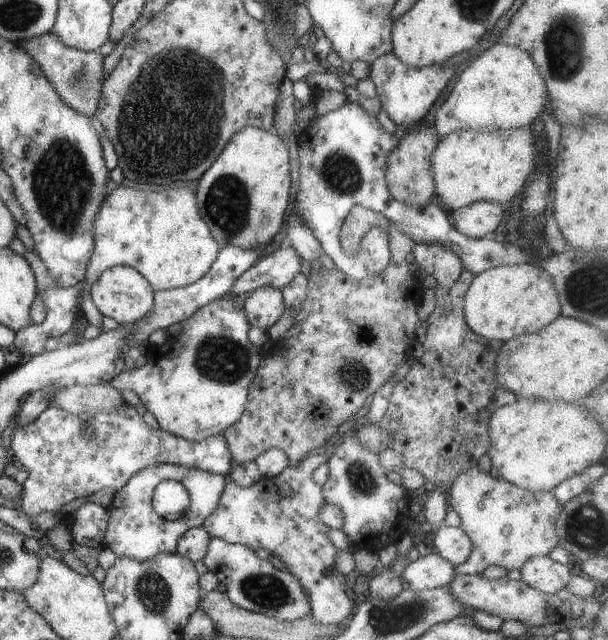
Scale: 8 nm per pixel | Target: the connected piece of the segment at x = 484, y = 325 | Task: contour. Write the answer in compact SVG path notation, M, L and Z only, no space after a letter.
M532 262L500 265L478 273L466 289L463 315L467 328L488 340L506 342L515 336L538 332L560 314L552 277Z

